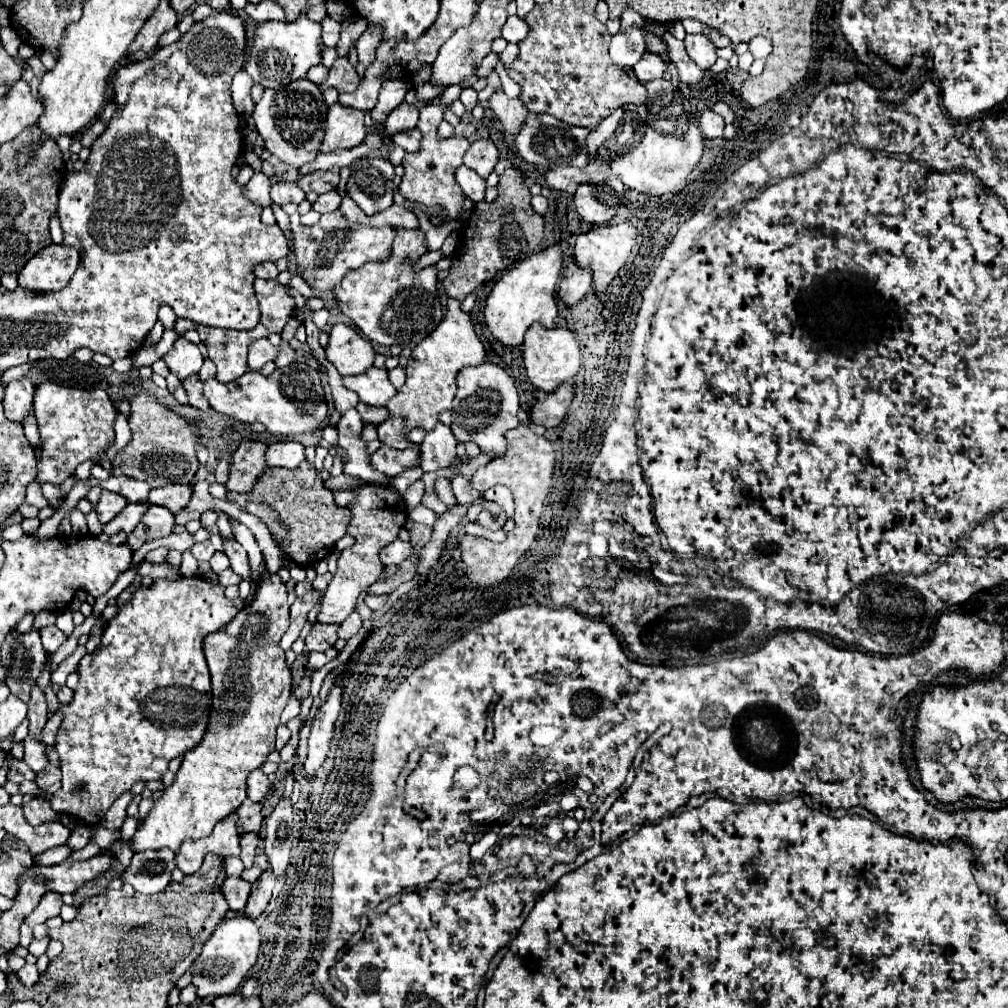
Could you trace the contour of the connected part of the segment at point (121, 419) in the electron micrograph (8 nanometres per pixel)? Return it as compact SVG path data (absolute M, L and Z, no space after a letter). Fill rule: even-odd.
M118 411L118 417L116 417L116 421L114 421L114 433L116 433L116 441L114 441L114 445L112 445L112 449L108 451L108 457L110 457L110 461L112 461L112 457L116 457L116 453L124 447L124 445L128 445L128 441L130 441L130 429L128 429L128 421L126 421L126 417Z

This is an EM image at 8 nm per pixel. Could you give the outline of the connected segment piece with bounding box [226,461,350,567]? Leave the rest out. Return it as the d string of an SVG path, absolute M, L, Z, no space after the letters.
M302 461L296 469L268 467L258 477L252 491L248 493L228 491L226 499L236 503L238 507L246 507L248 501L270 505L288 525L288 537L276 541L284 547L286 559L298 563L300 567L312 567L314 563L326 559L332 553L330 549L334 549L334 543L346 535L346 527L350 521L348 509L338 509L334 505L334 495L324 487L320 473L314 469L310 461Z

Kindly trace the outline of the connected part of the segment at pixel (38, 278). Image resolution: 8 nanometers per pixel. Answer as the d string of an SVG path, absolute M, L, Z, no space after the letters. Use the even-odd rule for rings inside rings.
M48 245L18 273L18 285L32 291L64 289L80 263L80 253L68 245Z

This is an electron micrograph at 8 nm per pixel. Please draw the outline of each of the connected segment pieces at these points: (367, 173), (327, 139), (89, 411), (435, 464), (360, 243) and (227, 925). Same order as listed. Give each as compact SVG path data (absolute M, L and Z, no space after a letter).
M362 157L350 165L348 197L370 217L388 209L392 199L394 165L378 157Z
M336 103L328 109L326 133L320 143L320 151L328 153L336 149L352 149L360 145L364 137L366 137L364 111Z
M48 381L40 383L34 397L34 415L40 429L36 481L60 485L64 479L74 475L80 463L98 457L114 441L112 421L116 417L116 407L102 389L72 389Z
M438 423L430 433L426 433L424 441L420 443L420 467L422 471L436 471L440 467L450 467L456 455L458 441L452 437L450 427Z
M326 213L320 217L320 221L312 227L304 227L294 219L292 223L294 231L294 257L298 263L298 275L320 291L332 291L344 277L344 271L358 269L360 265L368 261L384 261L388 257L388 249L392 247L394 231L390 227L374 229L370 225L360 225L346 221L346 217L336 213Z
M236 917L236 919L224 919L218 923L212 937L204 943L202 953L192 963L192 985L196 987L198 999L208 995L224 995L230 991L230 979L244 979L246 973L252 969L252 965L258 959L260 953L260 929L256 923L248 917Z

